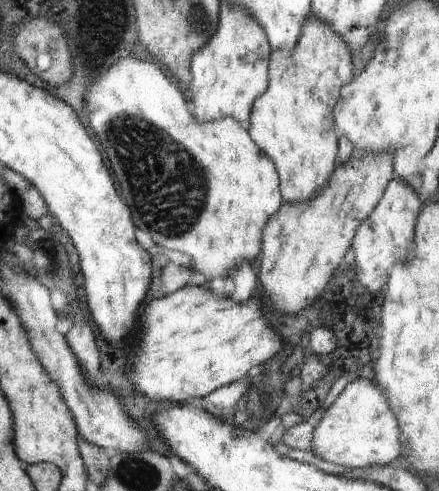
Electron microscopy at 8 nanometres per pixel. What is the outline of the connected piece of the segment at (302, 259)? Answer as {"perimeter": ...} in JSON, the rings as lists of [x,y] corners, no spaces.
{"perimeter":[[[388,152],[358,154],[348,162],[348,166],[344,164],[340,170],[336,170],[332,182],[328,182],[328,188],[322,190],[314,200],[304,204],[284,204],[284,210],[280,210],[280,214],[268,222],[268,230],[264,230],[264,250],[260,252],[258,278],[275,311],[294,316],[318,300],[334,276],[334,270],[340,266],[342,258],[352,246],[352,238],[358,232],[360,224],[376,208],[387,184],[394,177],[392,160],[392,154]]]}

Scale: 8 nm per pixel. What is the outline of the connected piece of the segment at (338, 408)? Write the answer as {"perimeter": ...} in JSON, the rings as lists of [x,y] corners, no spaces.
{"perimeter":[[[361,377],[349,380],[344,390],[320,418],[320,422],[314,426],[311,451],[316,457],[330,464],[344,466],[344,468],[366,469],[367,467],[396,464],[397,458],[402,456],[398,422],[396,422],[396,416],[390,412],[384,394],[376,386],[372,386],[372,381],[368,382],[368,379]]]}

